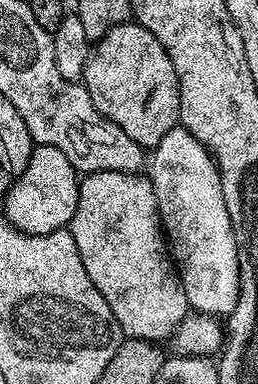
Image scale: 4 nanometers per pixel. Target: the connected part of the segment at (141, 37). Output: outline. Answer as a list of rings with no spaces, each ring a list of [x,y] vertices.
[[[135,23],[116,25],[91,46],[82,84],[94,107],[110,123],[122,127],[134,143],[154,147],[180,120],[180,92],[174,63],[166,55],[166,47]]]

